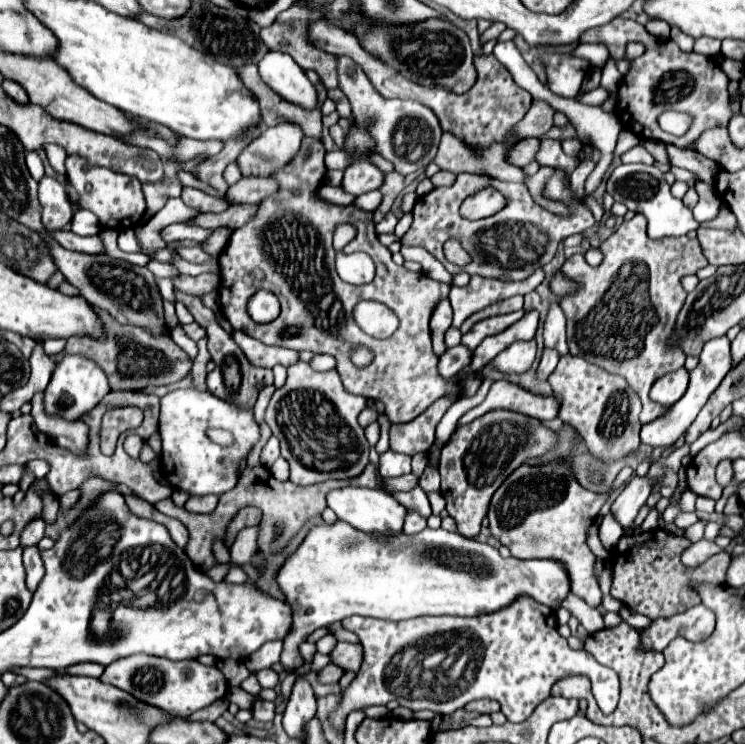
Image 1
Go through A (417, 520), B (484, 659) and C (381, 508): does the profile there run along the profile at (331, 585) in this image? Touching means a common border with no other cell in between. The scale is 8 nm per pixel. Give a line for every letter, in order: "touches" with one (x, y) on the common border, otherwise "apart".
A: touches (413, 533)
B: touches (452, 614)
C: touches (365, 531)

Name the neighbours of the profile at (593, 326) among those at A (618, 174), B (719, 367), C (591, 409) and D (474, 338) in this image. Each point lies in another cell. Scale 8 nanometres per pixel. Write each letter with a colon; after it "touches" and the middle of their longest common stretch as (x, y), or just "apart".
A: touches (656, 238)
B: touches (656, 418)
C: touches (618, 375)
D: apart

